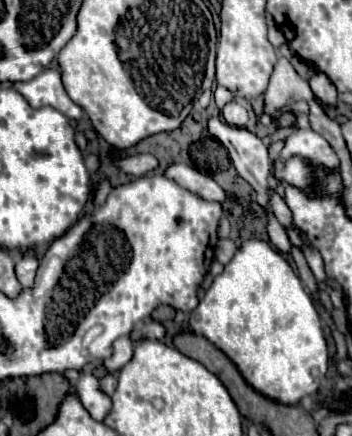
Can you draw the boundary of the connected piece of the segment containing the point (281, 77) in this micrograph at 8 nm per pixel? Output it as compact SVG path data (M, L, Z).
M279 57L273 69L269 87L265 91L265 111L263 113L273 115L295 101L307 101L309 93L311 93L309 83L297 75L289 59Z

